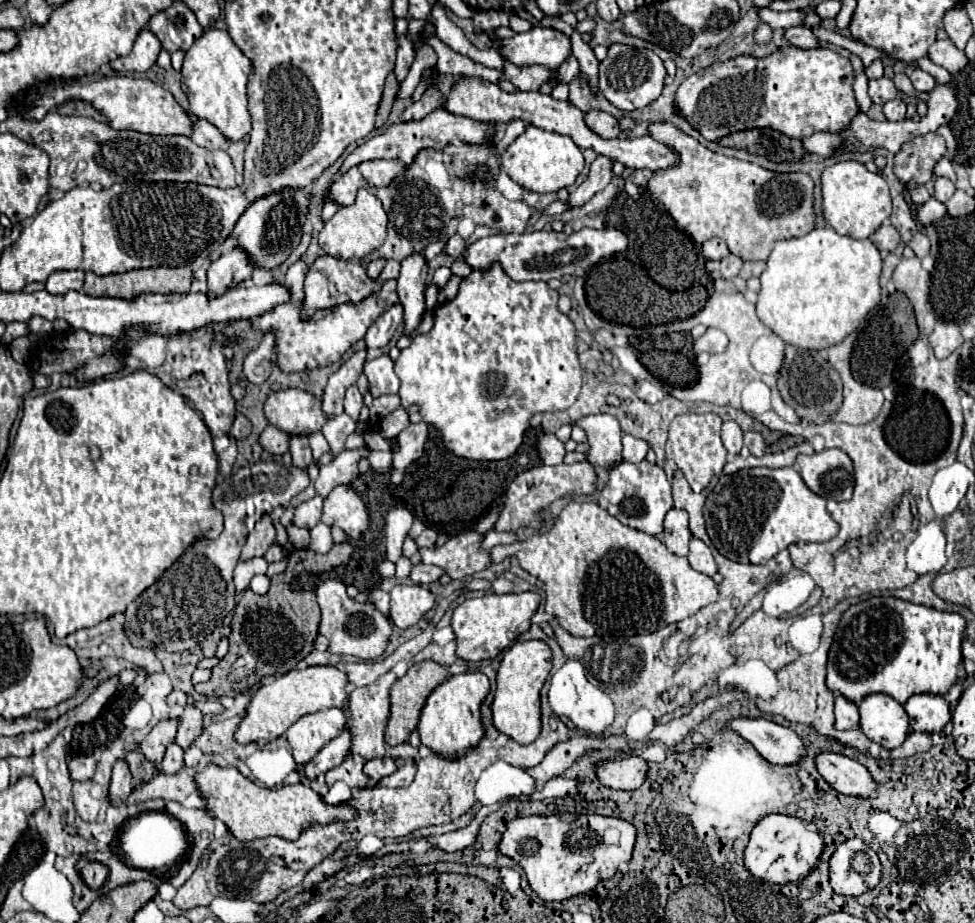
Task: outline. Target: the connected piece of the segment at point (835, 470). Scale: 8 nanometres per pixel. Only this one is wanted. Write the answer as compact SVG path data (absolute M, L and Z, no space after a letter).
M823 450L819 454L799 454L797 470L803 476L809 490L823 498L833 500L849 500L853 496L855 472L851 458L839 450Z

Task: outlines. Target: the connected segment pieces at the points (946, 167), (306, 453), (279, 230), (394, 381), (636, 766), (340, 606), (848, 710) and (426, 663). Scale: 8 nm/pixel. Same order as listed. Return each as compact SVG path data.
M943 158L943 160L937 162L935 174L937 174L937 176L945 176L945 178L949 178L951 182L955 182L955 170L953 170L951 162L947 162L947 158Z
M293 436L291 438L291 458L293 458L293 466L309 466L313 464L313 456L311 456L311 448L305 436Z
M301 188L301 190L281 190L281 194L269 194L265 198L257 198L245 214L237 220L231 238L235 240L237 248L241 248L251 264L261 270L273 270L281 266L287 256L299 246L301 236L303 236L303 224L309 212L311 196Z
M379 356L365 362L365 376L369 378L369 388L373 398L381 394L397 394L399 378L393 370L393 360L389 356Z
M627 756L615 762L603 762L597 768L599 782L613 790L637 790L647 778L647 762L639 756Z
M325 580L317 588L317 604L321 606L321 624L319 632L329 640L331 654L347 654L363 660L379 658L389 642L391 624L387 616L383 616L373 604L357 604L345 592L345 584L341 580Z
M835 694L835 728L837 730L851 730L859 728L859 710L853 702Z
M423 660L423 662L417 662L409 668L409 672L399 678L393 688L391 688L391 716L389 716L389 722L387 722L387 730L385 730L385 742L391 744L391 746L397 746L397 744L403 744L409 740L409 734L417 728L417 722L419 722L419 716L421 716L421 710L425 706L425 698L441 684L445 682L445 678L449 678L451 674L447 672L445 666L433 662L433 660Z

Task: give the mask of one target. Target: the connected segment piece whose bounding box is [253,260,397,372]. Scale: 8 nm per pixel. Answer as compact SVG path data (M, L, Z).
M297 260L285 278L285 286L291 290L291 300L273 308L271 312L253 318L253 324L267 332L269 328L275 332L275 348L273 348L273 362L285 372L297 372L307 368L321 368L337 362L357 340L365 336L369 326L381 316L381 312L389 310L397 302L397 282L395 280L381 280L381 290L377 294L369 294L369 298L361 300L359 304L341 304L335 310L319 310L309 322L303 322L299 316L299 302L303 298L303 278L307 272L307 264Z

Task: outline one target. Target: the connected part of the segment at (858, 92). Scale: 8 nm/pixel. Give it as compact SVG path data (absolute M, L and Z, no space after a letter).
M865 68L861 74L858 74L854 78L854 94L857 103L860 107L860 111L866 113L871 107L872 101L868 95L868 78L865 76Z

